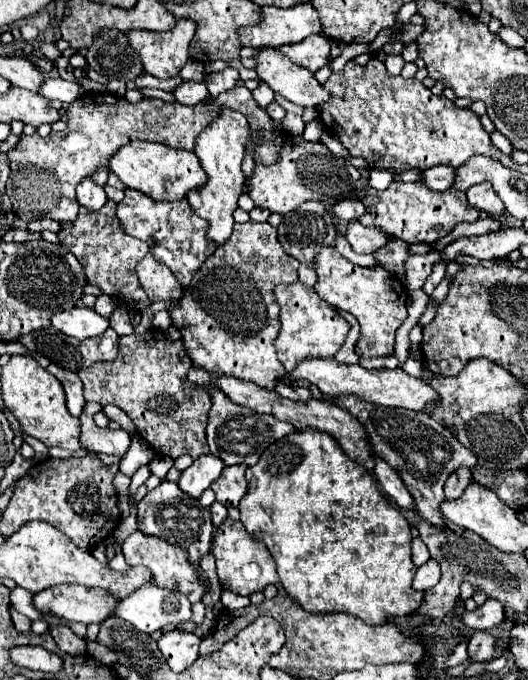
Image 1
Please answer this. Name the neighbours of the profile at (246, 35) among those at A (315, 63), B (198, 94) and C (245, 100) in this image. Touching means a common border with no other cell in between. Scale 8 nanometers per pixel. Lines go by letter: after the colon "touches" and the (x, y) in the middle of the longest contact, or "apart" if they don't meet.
A: touches (300, 41)
B: apart
C: apart

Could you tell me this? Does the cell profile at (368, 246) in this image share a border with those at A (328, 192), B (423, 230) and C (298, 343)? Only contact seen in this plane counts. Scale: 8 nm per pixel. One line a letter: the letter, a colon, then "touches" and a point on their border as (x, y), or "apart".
A: apart
B: touches (375, 227)
C: apart

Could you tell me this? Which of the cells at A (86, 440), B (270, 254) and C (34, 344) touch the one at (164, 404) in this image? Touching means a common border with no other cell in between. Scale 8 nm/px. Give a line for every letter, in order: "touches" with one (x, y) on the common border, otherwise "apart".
A: touches (94, 403)
B: touches (187, 352)
C: touches (103, 360)

